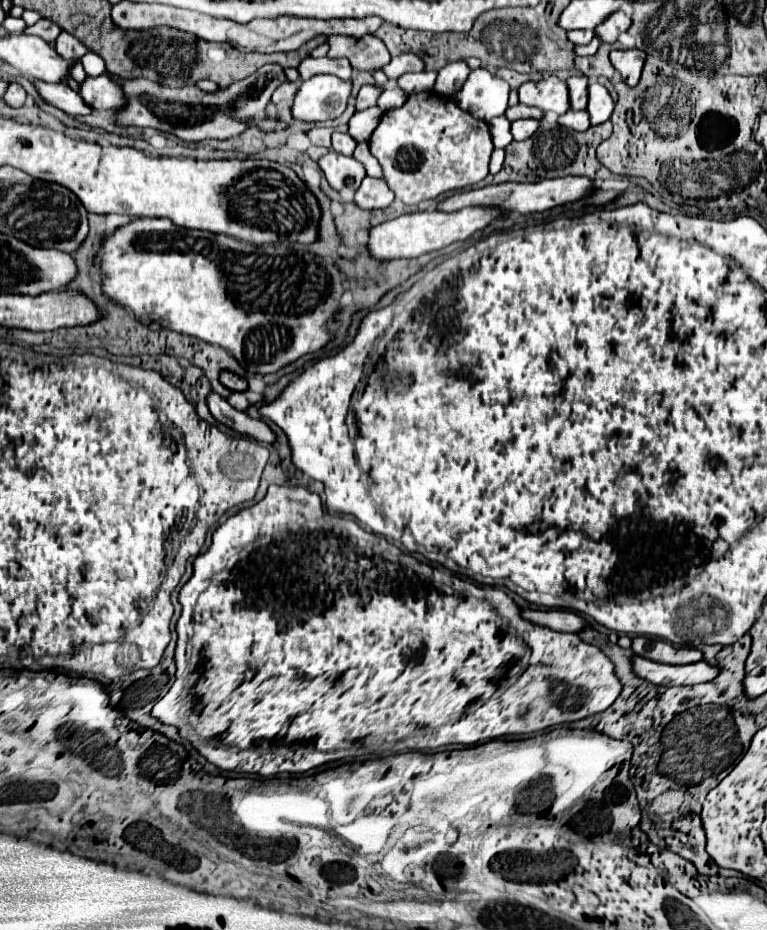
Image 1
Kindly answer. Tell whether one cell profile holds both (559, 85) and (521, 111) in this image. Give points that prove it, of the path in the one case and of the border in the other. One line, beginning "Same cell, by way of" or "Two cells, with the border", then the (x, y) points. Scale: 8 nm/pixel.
Two cells, with the border (519, 103), (525, 104), (525, 106), (540, 108), (546, 115)

